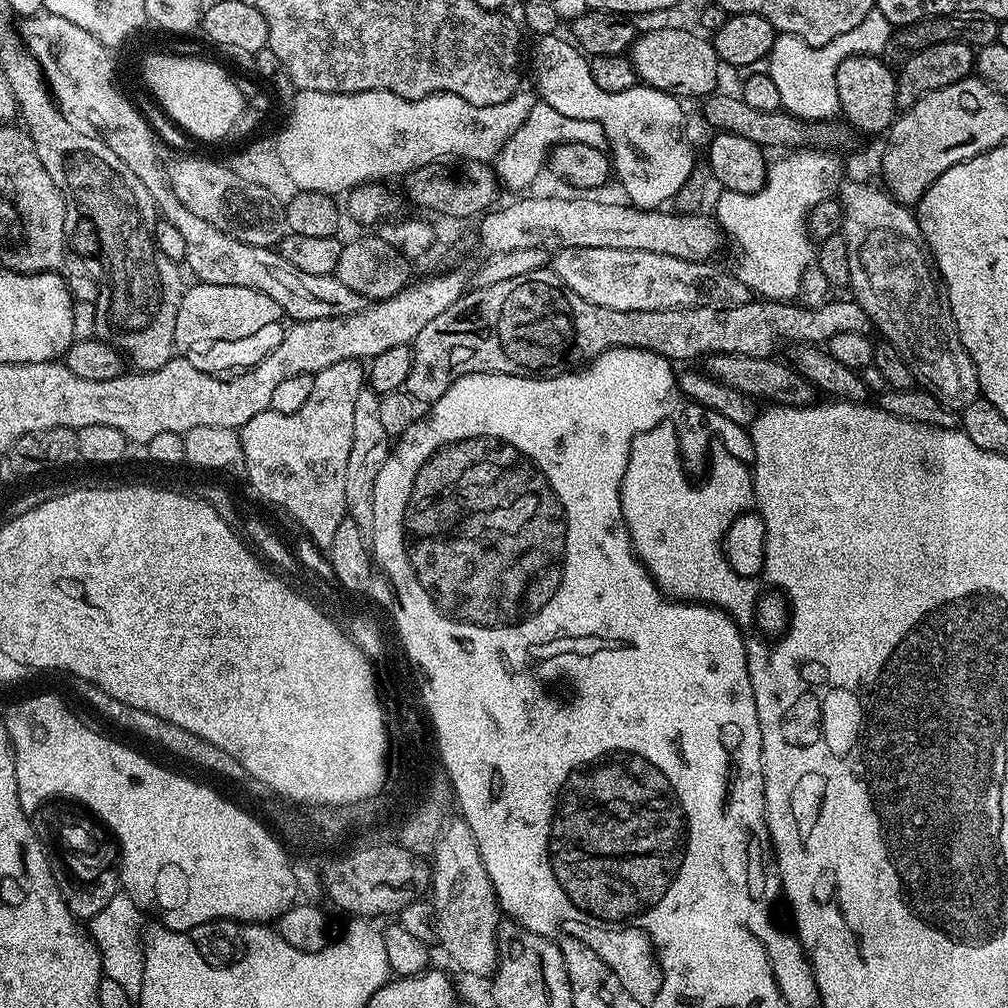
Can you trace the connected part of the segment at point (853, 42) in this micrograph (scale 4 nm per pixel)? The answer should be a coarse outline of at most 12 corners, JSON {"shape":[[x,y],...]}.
{"shape":[[874,10],[826,46],[777,35],[766,61],[782,108],[840,112],[836,71],[883,53],[894,25]]}

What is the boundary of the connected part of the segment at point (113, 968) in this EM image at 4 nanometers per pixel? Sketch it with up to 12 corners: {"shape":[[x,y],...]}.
{"shape":[[117,890],[86,924],[103,975],[142,994],[142,910]]}

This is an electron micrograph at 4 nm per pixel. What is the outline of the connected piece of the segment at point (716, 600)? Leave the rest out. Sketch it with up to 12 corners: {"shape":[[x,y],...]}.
{"shape":[[666,423],[637,434],[620,505],[665,596],[753,627],[762,590],[724,556],[753,507],[749,465],[715,447],[688,488]]}

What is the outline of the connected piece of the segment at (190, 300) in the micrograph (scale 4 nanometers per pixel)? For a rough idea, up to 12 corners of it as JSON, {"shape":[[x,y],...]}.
{"shape":[[246,286],[185,287],[176,346],[240,336],[286,320],[282,306]]}

